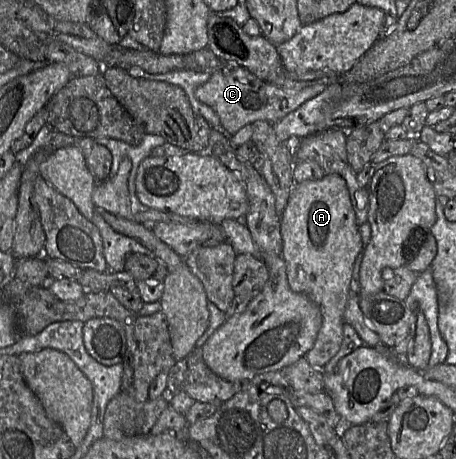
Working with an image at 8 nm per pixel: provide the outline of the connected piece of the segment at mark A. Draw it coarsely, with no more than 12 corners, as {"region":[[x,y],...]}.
{"region":[[346,181],[295,183],[280,218],[291,290],[318,305],[305,355],[341,347],[364,249]]}

